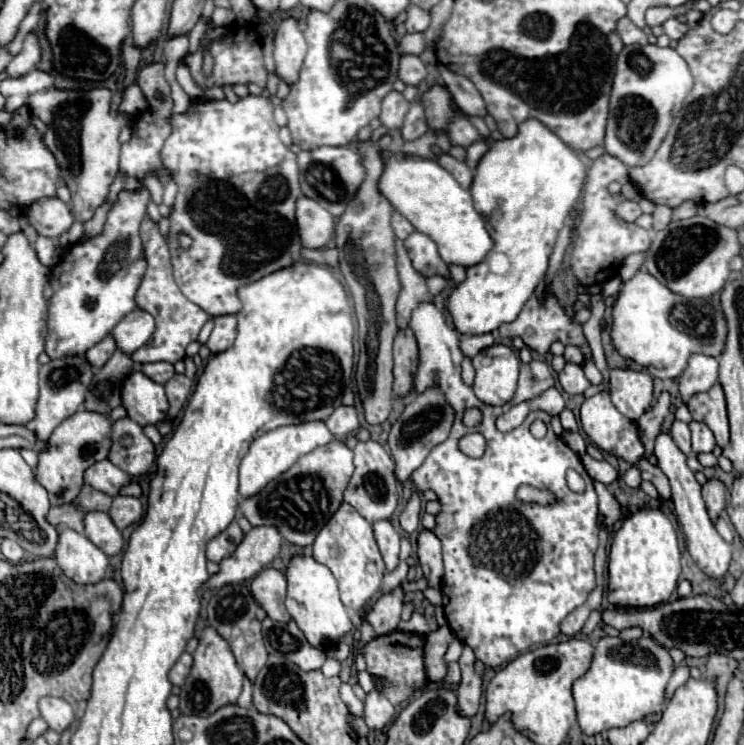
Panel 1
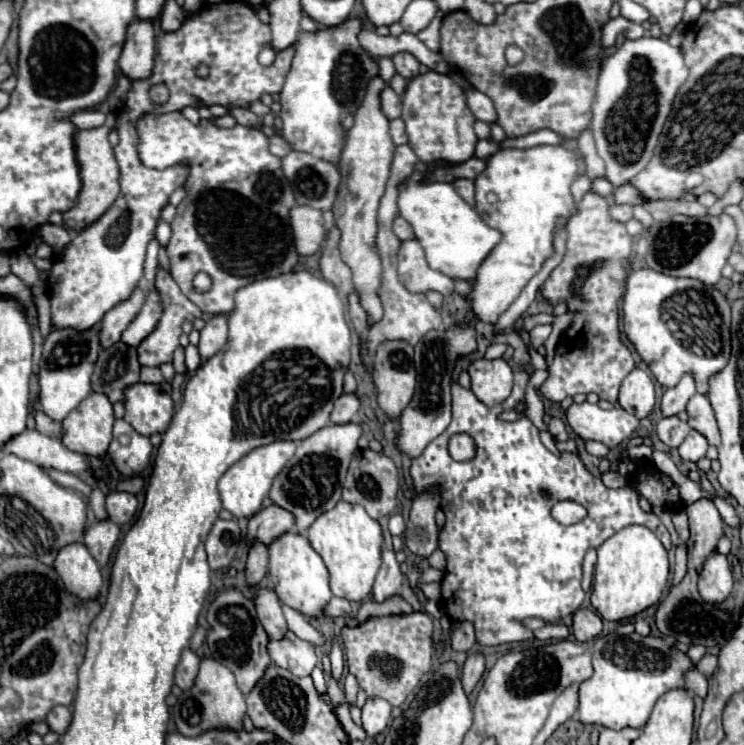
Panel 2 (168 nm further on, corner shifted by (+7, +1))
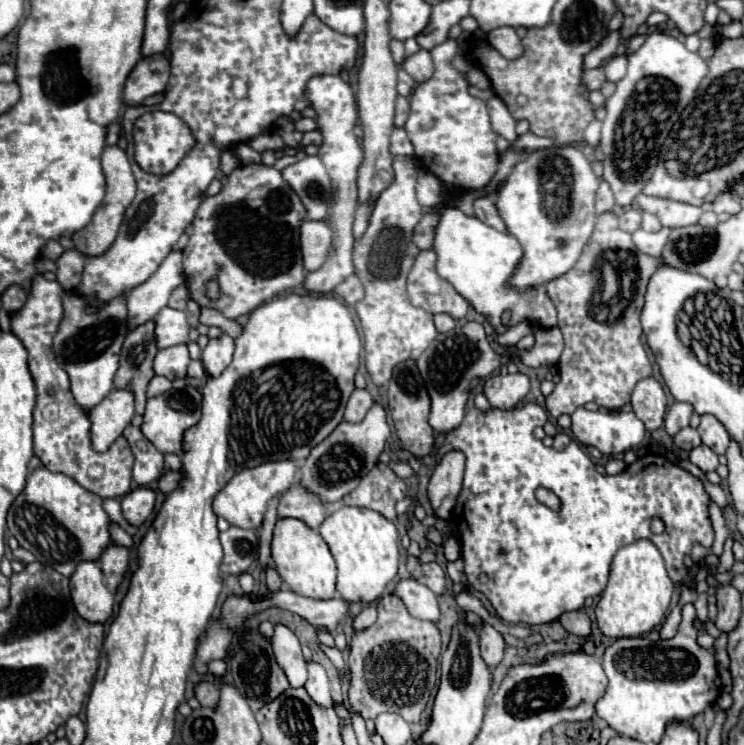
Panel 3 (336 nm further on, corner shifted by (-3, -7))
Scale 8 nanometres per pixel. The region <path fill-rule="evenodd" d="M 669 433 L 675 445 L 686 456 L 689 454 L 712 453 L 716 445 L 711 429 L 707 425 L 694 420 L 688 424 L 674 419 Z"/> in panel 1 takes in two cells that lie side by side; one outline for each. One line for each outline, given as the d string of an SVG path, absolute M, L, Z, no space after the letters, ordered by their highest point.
M674 419L669 433L683 454L692 454L692 434L688 423Z
M694 420L688 425L692 434L692 454L712 453L716 440L711 429Z

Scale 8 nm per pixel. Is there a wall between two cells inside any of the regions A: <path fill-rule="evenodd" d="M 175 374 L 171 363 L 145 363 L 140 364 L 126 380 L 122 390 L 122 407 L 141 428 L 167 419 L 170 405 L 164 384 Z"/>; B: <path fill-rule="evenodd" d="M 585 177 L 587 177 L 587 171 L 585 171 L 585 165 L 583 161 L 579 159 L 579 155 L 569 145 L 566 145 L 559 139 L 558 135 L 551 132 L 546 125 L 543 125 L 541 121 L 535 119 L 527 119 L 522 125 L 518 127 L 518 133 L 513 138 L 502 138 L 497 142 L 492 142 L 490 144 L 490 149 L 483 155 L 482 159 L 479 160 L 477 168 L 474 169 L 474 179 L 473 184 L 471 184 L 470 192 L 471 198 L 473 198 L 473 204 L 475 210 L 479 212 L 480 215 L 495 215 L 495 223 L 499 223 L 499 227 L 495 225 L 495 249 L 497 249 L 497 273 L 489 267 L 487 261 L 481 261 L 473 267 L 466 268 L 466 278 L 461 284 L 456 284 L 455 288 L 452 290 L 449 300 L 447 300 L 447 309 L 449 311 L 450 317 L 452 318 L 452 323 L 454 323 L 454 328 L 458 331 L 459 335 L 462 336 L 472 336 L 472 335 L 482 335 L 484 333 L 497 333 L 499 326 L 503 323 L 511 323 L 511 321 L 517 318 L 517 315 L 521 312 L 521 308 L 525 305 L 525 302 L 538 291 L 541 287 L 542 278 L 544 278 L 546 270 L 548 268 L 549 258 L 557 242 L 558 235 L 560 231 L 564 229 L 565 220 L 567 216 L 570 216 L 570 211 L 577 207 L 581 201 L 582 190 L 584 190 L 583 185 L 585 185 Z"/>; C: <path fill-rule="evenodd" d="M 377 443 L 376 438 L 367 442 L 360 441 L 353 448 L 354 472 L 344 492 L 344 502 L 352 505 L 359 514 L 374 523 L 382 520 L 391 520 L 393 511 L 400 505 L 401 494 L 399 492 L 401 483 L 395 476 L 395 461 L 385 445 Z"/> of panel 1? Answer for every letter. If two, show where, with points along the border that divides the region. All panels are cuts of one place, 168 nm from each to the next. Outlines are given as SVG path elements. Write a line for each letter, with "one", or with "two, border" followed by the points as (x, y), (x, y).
A: two, border (137, 368), (152, 380), (163, 385)
B: one
C: one

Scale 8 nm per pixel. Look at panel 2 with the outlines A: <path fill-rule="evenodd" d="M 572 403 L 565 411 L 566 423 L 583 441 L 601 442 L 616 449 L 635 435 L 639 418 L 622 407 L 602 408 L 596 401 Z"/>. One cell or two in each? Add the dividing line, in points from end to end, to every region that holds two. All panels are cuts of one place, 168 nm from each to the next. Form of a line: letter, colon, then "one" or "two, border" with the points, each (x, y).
A: one

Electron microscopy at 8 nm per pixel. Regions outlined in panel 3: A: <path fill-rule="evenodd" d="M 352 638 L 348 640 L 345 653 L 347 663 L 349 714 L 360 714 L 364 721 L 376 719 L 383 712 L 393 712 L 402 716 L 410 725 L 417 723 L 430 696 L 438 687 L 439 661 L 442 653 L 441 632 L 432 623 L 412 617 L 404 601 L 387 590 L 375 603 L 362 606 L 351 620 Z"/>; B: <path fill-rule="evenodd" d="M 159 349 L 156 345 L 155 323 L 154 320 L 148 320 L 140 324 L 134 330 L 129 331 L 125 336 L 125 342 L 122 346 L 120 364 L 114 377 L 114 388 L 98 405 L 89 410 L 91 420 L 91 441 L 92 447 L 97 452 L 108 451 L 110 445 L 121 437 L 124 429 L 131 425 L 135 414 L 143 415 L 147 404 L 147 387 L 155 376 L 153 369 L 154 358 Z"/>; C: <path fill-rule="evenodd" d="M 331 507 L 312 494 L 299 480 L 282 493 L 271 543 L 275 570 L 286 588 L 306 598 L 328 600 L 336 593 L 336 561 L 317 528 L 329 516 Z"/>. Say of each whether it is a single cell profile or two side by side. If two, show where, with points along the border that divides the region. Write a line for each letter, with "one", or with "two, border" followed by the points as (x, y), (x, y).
A: two, border (376, 602), (375, 620), (365, 629), (352, 631)
B: two, border (115, 387), (124, 387), (133, 393), (135, 413)
C: two, border (279, 517), (298, 517), (316, 531)

